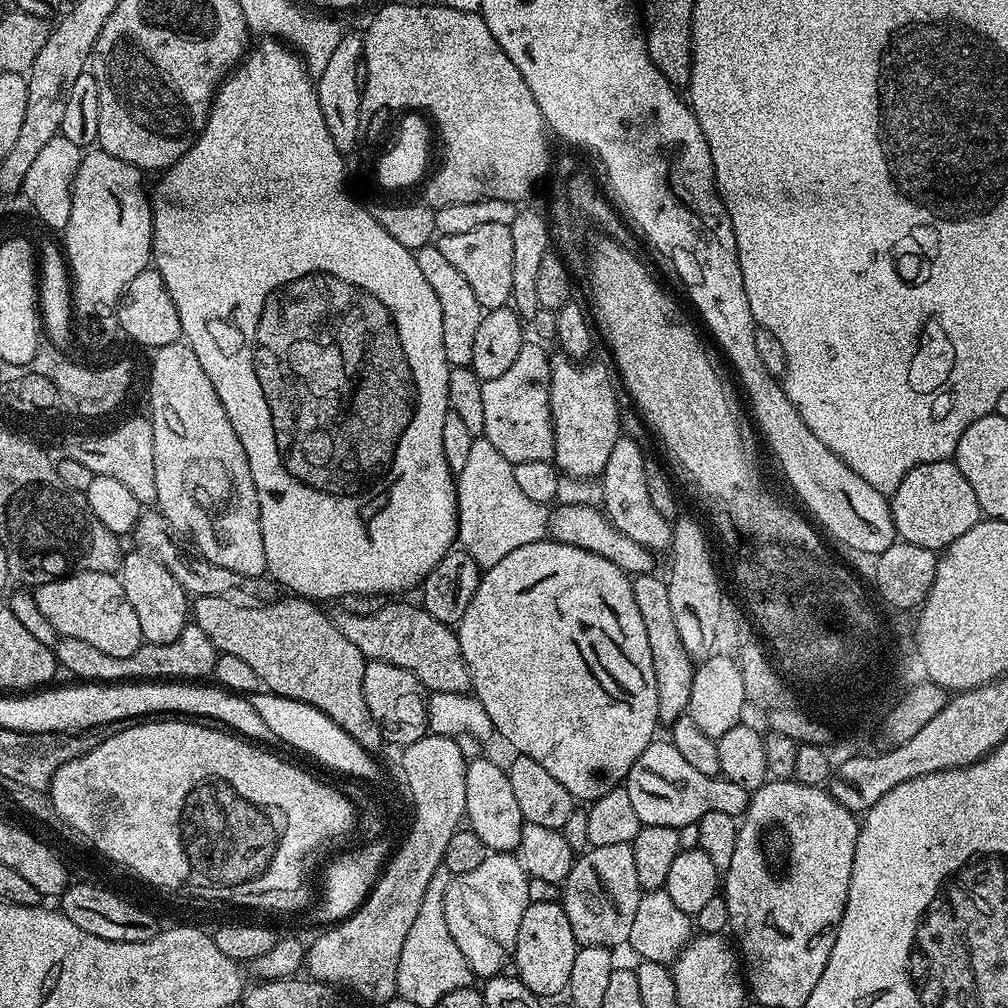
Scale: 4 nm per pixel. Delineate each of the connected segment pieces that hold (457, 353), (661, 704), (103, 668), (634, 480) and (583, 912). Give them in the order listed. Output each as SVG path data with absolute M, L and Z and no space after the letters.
M435 243L415 249L416 261L430 282L434 294L438 294L438 306L442 306L442 346L446 346L446 358L454 368L467 368L474 358L474 338L478 331L478 322L482 309L478 298L474 298L474 290L470 290L470 282L462 278L462 273L442 255Z
M644 572L641 576L632 576L632 589L634 590L634 603L642 613L642 623L646 625L646 639L650 642L650 658L654 658L654 682L658 690L658 714L660 724L671 726L678 717L685 715L690 702L690 686L694 682L696 673L694 661L690 654L686 654L686 646L682 646L682 638L678 638L678 626L674 626L674 613L670 610L670 590L667 579L659 580L656 574Z
M189 622L174 638L174 642L165 644L143 643L130 658L114 658L90 646L78 638L69 636L59 637L54 649L56 662L61 669L73 672L75 679L80 682L99 682L103 685L113 682L200 682L211 677L216 671L216 648L202 634L195 622Z
M621 435L614 442L614 448L606 461L604 471L598 476L600 488L604 491L602 511L608 521L626 538L634 538L638 546L646 546L654 554L672 547L672 524L658 510L654 510L654 502L650 502L650 490L646 490L646 453L640 449L639 439L631 435Z
M631 844L589 847L579 853L562 885L564 913L570 918L570 930L574 930L577 945L613 950L619 949L619 944L627 945L641 895Z

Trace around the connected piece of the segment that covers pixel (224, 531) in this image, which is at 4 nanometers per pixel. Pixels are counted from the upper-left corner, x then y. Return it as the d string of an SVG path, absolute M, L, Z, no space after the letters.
M186 342L167 344L155 349L151 356L152 377L148 380L148 408L152 411L150 419L154 430L154 482L158 486L155 507L160 515L165 516L203 556L210 558L210 562L215 562L218 566L226 566L226 570L234 570L234 574L242 574L249 578L260 575L263 577L268 563L266 562L266 546L262 546L258 490L254 486L254 477L250 474L250 462L246 458L246 450L242 450L242 442L238 442L238 434L234 434L234 426L230 426L230 418L226 418L226 410L222 410L222 402L210 378L206 378L206 370L202 370L202 365L199 364L194 350Z

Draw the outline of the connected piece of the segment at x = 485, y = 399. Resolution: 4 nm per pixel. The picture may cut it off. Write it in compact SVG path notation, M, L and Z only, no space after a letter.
M525 342L518 358L498 378L482 383L482 407L486 426L483 439L488 440L512 465L518 462L552 460L555 454L555 432L551 418L550 352L540 342Z

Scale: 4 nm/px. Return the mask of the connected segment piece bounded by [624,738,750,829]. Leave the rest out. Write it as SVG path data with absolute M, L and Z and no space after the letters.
M655 739L628 771L624 787L641 825L682 828L697 823L708 811L726 812L735 818L748 808L749 789L724 777L701 774L670 740Z

